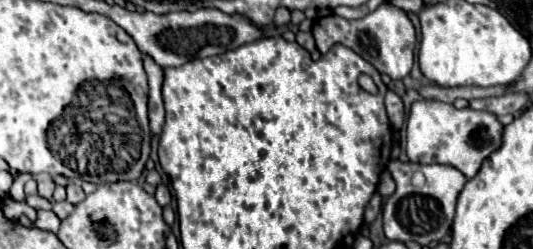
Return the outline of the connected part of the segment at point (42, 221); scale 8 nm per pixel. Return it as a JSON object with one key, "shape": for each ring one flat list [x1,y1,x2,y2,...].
{"shape":[[39,210,39,216,37,216,37,220,35,220,35,226,37,226,37,228,49,230,49,232,57,232,57,230,59,230,59,224,61,224,61,220,57,218,55,212]]}

